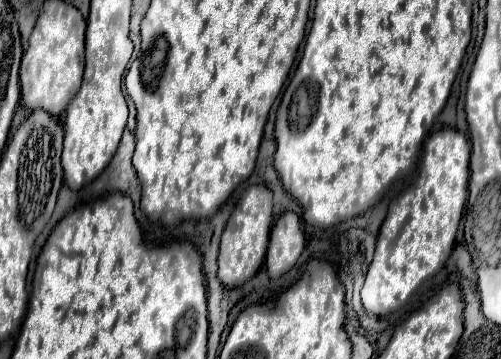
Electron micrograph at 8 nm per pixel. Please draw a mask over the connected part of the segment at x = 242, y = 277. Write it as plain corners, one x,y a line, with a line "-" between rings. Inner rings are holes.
265,185
249,187
235,205
225,225
219,245
219,279
227,287
243,285
247,279
251,279
257,273
257,269
265,259
269,229
273,223
273,193
267,189
267,203
263,203
263,199
265,199

